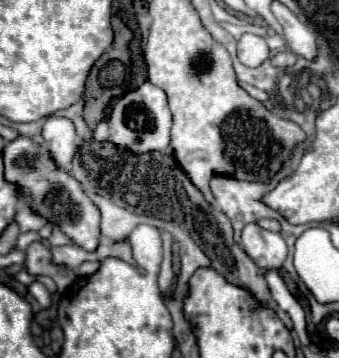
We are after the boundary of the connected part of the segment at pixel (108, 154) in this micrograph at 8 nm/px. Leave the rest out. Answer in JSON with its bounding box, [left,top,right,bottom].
[71,134,291,328]

